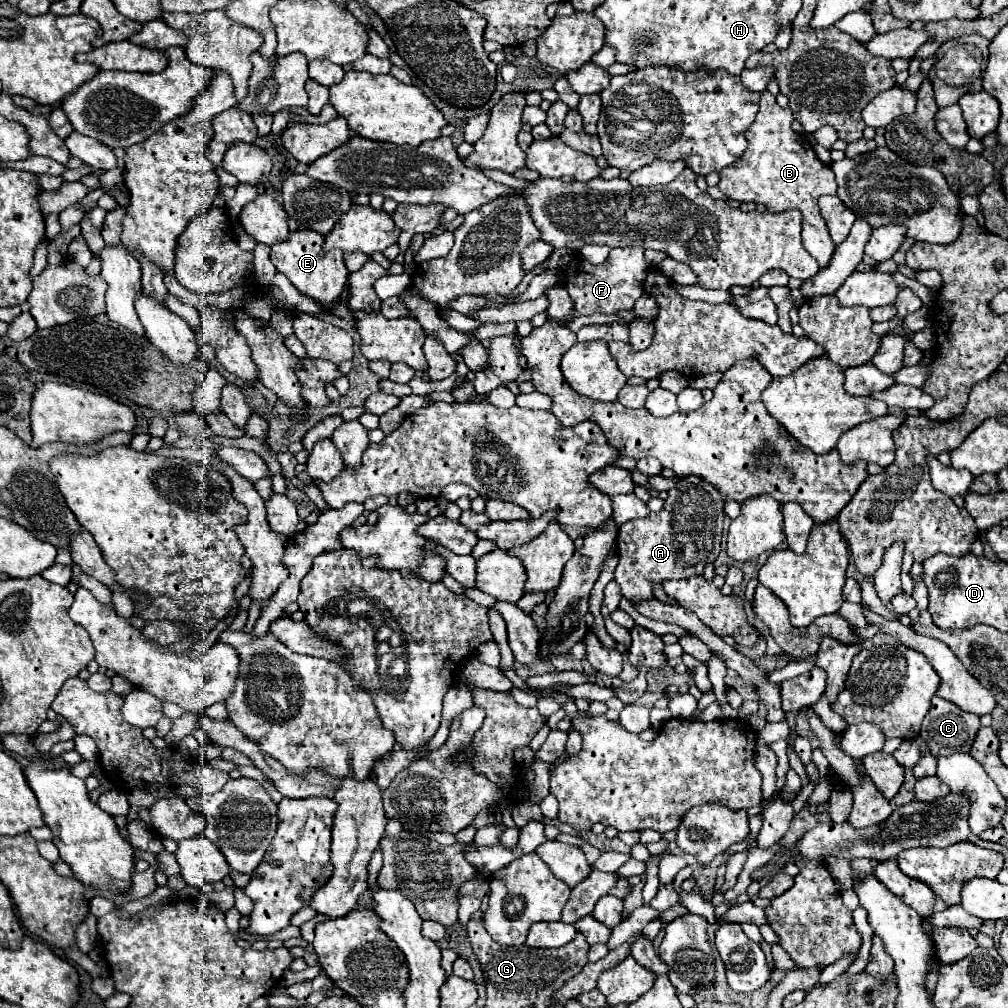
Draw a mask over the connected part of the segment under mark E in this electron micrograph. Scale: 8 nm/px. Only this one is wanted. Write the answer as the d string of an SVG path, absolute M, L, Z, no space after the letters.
M296 230L290 232L288 240L274 244L270 250L270 260L276 266L278 272L282 272L298 292L318 302L326 312L332 312L332 308L342 300L342 292L348 282L348 270L344 266L342 252L336 250L324 250L324 236L314 230Z

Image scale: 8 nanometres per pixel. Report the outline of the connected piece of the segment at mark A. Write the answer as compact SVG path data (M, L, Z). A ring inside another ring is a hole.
M698 476L678 480L680 486L668 492L662 512L650 512L650 516L642 520L630 520L618 530L616 550L620 562L614 580L628 600L650 600L652 584L702 574L710 556L714 562L720 554L724 518L724 500L720 492Z

